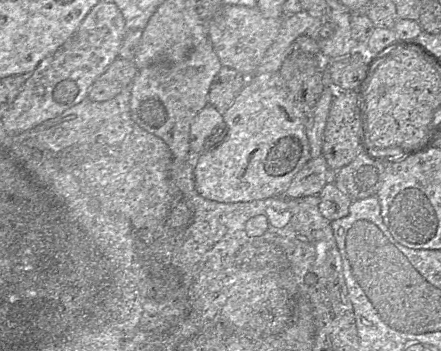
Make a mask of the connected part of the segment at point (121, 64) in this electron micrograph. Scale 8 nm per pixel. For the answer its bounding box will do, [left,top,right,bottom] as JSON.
[88,57,138,102]

